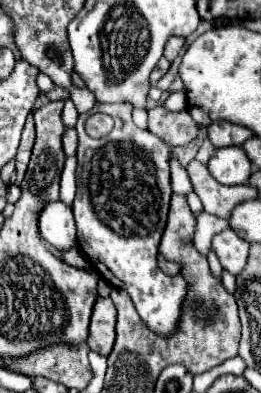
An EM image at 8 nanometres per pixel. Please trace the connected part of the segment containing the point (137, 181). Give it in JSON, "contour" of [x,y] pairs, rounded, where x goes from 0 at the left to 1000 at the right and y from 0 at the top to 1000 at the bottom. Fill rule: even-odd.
{"contour":[[[375,262],[345,288],[307,293],[291,333],[307,349],[291,430],[299,491],[276,537],[299,578],[299,623],[421,725],[490,740],[544,817],[590,847],[659,852],[690,822],[713,715],[690,700],[644,705],[598,669],[659,501],[659,379],[575,333],[513,318],[506,267],[490,262]],[[352,288],[421,293],[437,303],[429,338],[391,354],[352,354],[322,328]]]}

